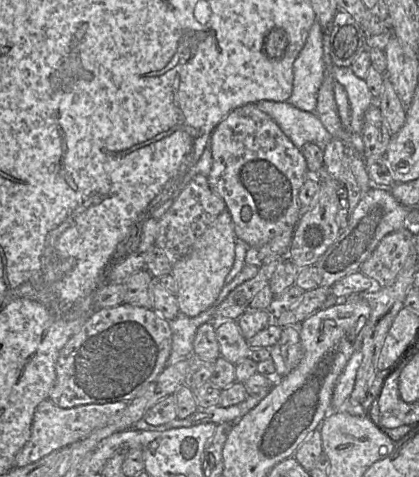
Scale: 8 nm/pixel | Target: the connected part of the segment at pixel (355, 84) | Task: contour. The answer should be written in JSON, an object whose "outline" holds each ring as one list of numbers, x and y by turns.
{"outline":[[332,66,331,73,335,82,341,84,348,95,350,123,346,129,352,134,361,134,365,113,374,104,374,97,365,80,357,77,350,67]]}

